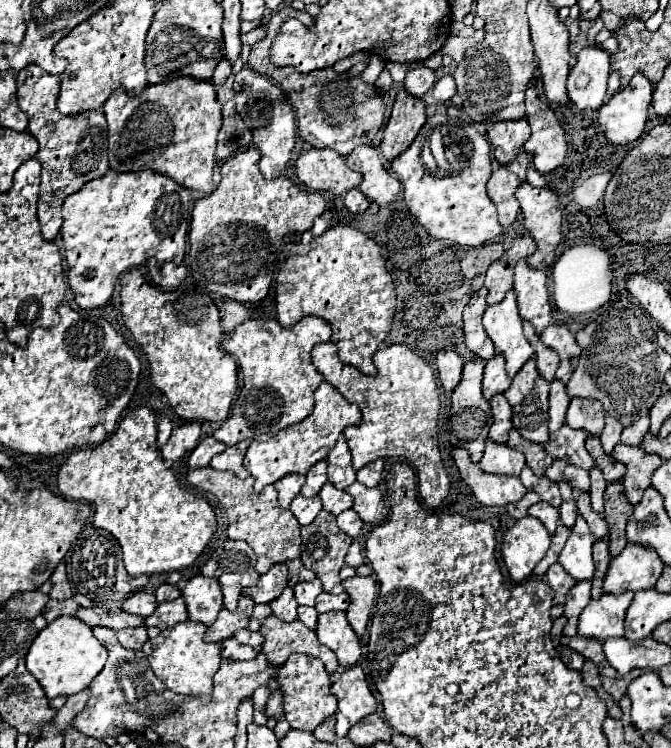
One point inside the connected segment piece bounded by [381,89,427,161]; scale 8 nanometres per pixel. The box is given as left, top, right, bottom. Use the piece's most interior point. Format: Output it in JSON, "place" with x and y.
{"place":[408,116]}

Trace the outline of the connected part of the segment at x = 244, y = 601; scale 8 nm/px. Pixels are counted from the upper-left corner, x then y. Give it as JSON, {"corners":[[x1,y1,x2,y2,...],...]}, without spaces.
{"corners":[[241,595,239,599,239,607,235,613,223,609,217,617,217,621,207,629,205,633,205,641,207,643,215,643,215,641,223,641,223,639,229,639,235,631,239,629,245,629,249,619,251,619,251,613,253,613,253,607,255,607,255,601,249,597,249,595]]}

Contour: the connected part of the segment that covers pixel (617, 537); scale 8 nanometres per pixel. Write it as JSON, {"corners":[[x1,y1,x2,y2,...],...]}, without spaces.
{"corners":[[609,483,607,491,605,491,605,519,609,523,609,551,611,557,617,557,625,545,627,545,627,537,625,537,625,525,629,521,629,517,633,515,633,505,627,501,625,493,623,493,623,483]]}

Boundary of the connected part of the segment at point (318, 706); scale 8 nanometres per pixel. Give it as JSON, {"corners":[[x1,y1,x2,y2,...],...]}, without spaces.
{"corners":[[295,653,289,657,285,665,279,667,279,685,285,693,285,719,293,729,313,731,319,723,323,723,327,717,331,717,337,711,337,699,331,695,331,679,325,673,325,667,321,661,309,655]]}

